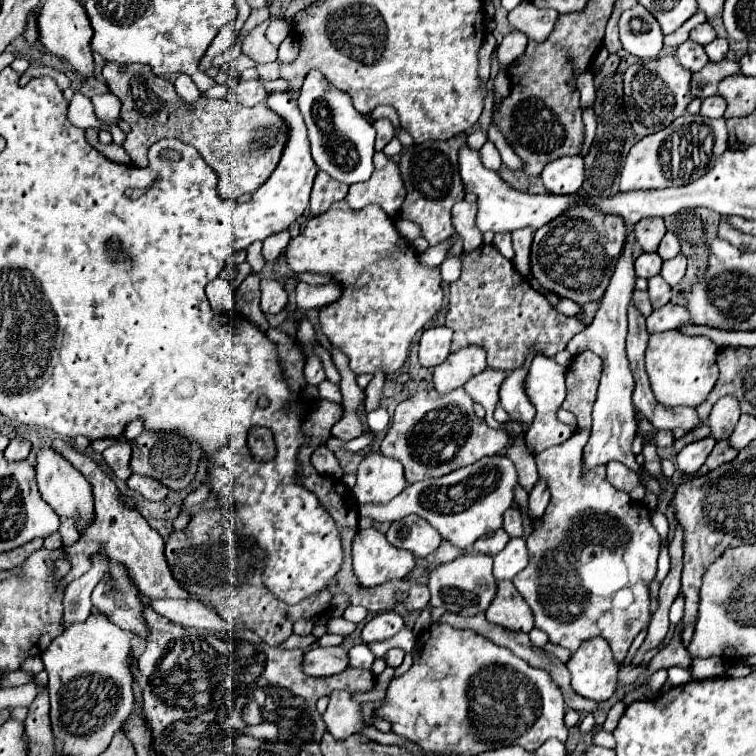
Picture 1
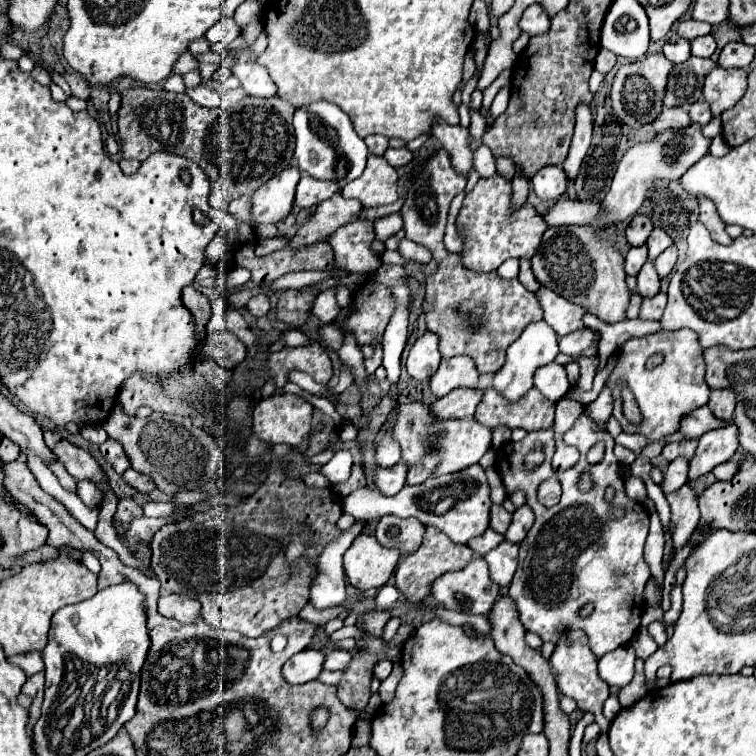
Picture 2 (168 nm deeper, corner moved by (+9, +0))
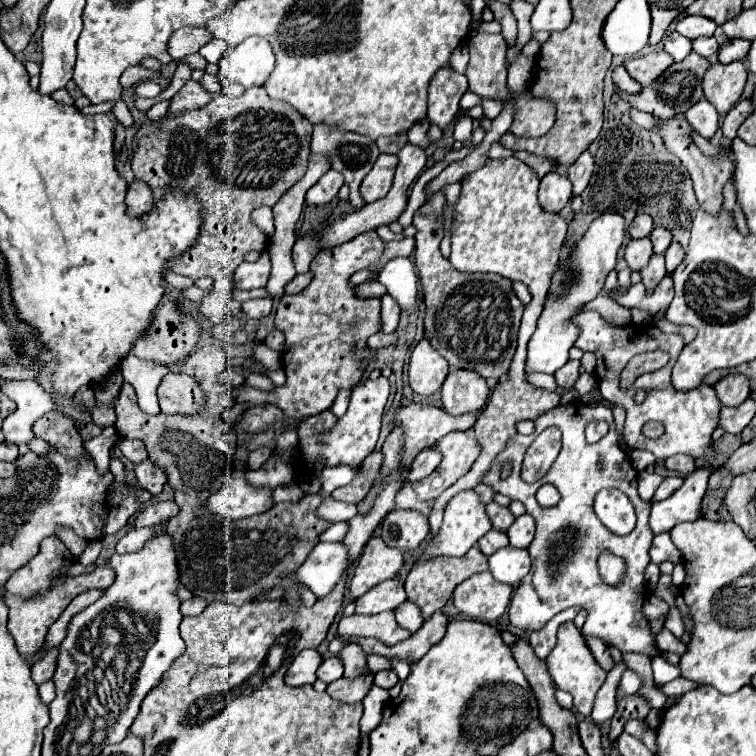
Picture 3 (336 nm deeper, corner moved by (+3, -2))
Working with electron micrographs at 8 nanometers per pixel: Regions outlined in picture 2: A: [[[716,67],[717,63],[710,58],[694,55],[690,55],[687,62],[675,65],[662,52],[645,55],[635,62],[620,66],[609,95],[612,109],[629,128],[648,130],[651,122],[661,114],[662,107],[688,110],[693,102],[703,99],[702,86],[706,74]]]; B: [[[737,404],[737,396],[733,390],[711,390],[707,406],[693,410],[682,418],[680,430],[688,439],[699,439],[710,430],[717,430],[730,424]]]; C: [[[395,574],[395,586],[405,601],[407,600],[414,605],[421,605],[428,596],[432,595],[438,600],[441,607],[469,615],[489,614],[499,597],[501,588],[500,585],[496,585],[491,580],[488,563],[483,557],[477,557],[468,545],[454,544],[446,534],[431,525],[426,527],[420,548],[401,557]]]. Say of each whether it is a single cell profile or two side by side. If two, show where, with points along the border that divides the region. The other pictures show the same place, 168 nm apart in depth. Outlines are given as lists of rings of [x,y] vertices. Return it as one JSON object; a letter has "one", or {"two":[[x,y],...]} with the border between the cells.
{"A":{"two":[[673,65],[667,74],[662,98],[663,106]]},"B":{"two":[[707,404],[717,417],[729,418],[731,420]]},"C":{"two":[[476,556],[462,569],[442,574],[431,585],[431,594]]}}

